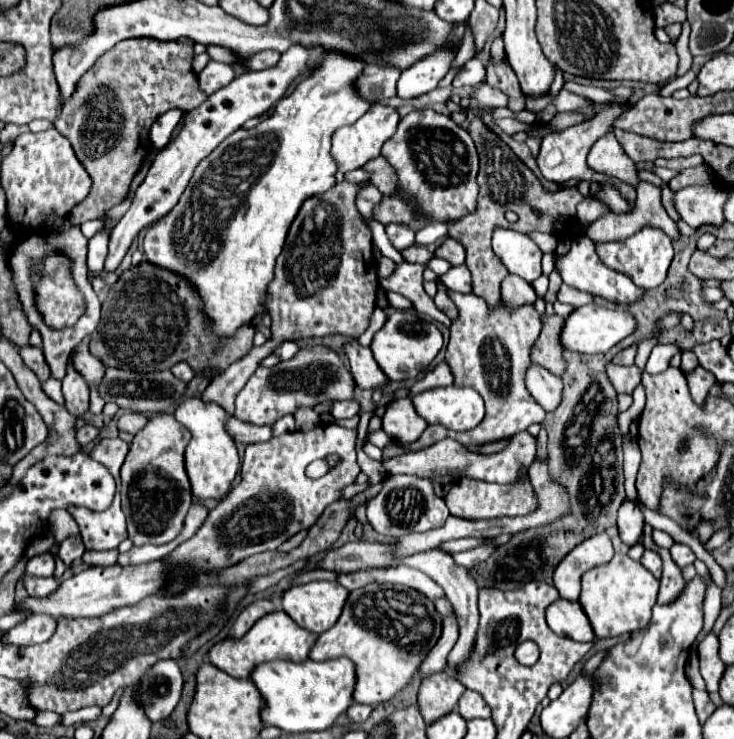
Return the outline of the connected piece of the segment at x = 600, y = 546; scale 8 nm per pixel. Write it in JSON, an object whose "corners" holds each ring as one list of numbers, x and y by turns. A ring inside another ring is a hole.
{"corners":[[596,533,594,537,576,545,576,549,570,551,554,571,554,587,558,589,560,597,578,601,582,575,596,565,608,563,612,557,614,547,606,533]]}

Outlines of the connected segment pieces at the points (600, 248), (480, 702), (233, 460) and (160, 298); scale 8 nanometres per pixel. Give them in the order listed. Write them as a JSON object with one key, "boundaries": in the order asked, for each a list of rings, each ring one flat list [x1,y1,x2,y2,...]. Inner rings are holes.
{"boundaries":[[[644,227,642,231,638,231,636,235,628,237,626,241,598,243,596,251,598,251,598,257,600,257,600,261,604,265,608,265,610,269,622,271,624,275,628,275,642,289,658,287,666,279,670,261,674,257,674,249,672,249,670,237,666,237,666,233,662,233,660,229,654,229,654,227]],[[466,691,462,695,462,699,458,701,458,713,466,721,470,721,470,719,476,719,476,717,482,717,482,719,490,717,492,715,492,709,486,705,486,701,484,701,484,697,480,693]],[[190,397,190,399,184,399,176,407,174,417,192,435,190,443,186,447,186,473,192,483,192,495,200,501,206,501,212,497,224,497,228,493,232,479,236,477,236,473,240,469,236,441,234,441,234,437,230,437,230,433,226,429,226,421,230,419,230,413,226,413,220,405,206,403,200,397]],[[148,261,130,267,124,271,118,281,108,289,102,303,102,321,98,323,96,333,90,337,90,353,98,357,106,367,150,373,158,369,172,369,178,361,188,361,196,375,206,377,206,371,214,371,214,375,226,371,234,361,242,359,254,347,256,325,242,325,226,345,214,353,214,337,210,337,210,329,206,329,206,315,202,313,202,299,196,295,194,285,190,285,178,273,168,273,168,269,158,269]]]}

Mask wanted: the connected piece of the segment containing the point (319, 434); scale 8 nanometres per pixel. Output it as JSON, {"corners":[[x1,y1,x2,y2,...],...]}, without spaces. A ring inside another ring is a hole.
{"corners":[[320,423,310,433,294,431,294,433,274,437,266,443,248,445,244,453,244,461,242,461,242,481,230,491,230,497,226,497,226,501,220,501,208,513,198,533,194,533,194,537,178,545,174,553,162,557,162,561,170,561,170,565,172,563,184,565,184,561,190,561,190,565,194,565,196,569,226,569,250,555,256,555,262,551,274,551,298,531,310,529,316,523,316,519,322,515,322,511,340,497,340,489,354,483,356,475,360,473,360,467,356,463,356,439,358,439,358,429,344,429,334,423],[326,455,338,455,342,459,340,465,328,471,320,479,308,479,304,475,306,465,316,459,324,459]]}

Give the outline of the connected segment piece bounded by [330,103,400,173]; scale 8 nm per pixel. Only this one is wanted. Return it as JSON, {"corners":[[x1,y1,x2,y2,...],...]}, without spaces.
{"corners":[[382,103,382,105,372,105,368,109,368,113,362,115,356,123,338,129,334,133,334,137,332,137,330,150,336,165,338,165,338,171,346,173,346,171,352,171,352,169,360,169,364,163,368,163,370,159,378,157,380,155,380,147,384,145,384,141,394,135,398,121,400,121,398,111,394,107]]}

